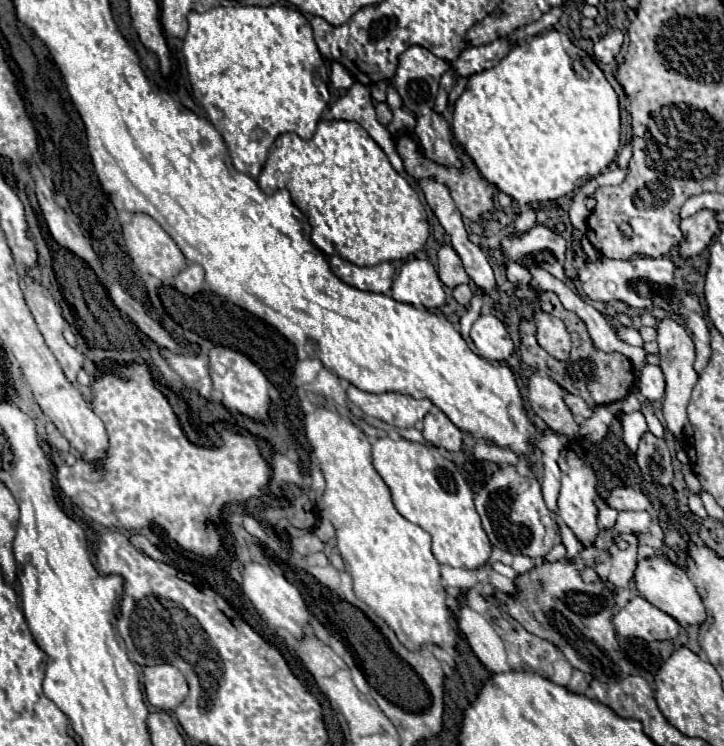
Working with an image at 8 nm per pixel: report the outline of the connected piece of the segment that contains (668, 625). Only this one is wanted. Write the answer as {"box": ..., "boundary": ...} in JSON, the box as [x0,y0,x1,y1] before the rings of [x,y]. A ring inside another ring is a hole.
{"box":[616,596,678,642],"boundary":[[[642,596],[632,598],[616,616],[616,632],[622,638],[642,638],[646,642],[654,640],[674,640],[678,636],[678,622],[652,606]]]}

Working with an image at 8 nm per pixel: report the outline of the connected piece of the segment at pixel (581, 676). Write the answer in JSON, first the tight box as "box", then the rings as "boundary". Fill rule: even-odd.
{"box":[568,670,592,694],"boundary":[[[574,670],[572,680],[570,680],[570,684],[568,684],[568,690],[576,692],[576,694],[584,694],[590,682],[592,682],[592,676],[590,676],[590,674],[580,672],[580,670]]]}

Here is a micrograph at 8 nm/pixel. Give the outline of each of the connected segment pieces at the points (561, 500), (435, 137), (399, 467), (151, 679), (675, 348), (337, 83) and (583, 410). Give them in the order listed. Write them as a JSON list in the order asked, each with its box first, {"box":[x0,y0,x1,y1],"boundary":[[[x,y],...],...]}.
[{"box":[558,450,598,544],"boundary":[[[562,450],[560,458],[558,458],[558,466],[562,472],[562,488],[560,488],[560,496],[558,496],[558,508],[560,508],[560,518],[564,524],[568,524],[568,528],[576,534],[576,538],[582,544],[590,544],[596,538],[598,526],[596,526],[596,506],[594,506],[594,496],[596,496],[596,474],[594,468],[590,464],[586,464],[582,458],[576,456],[576,452],[572,450]]]},{"box":[394,46,460,166],"boundary":[[[410,46],[404,56],[400,56],[398,62],[398,70],[394,76],[394,86],[398,90],[398,94],[402,96],[404,106],[416,116],[416,136],[420,140],[420,146],[424,148],[424,154],[430,160],[436,160],[440,164],[448,164],[448,166],[460,166],[460,160],[456,156],[456,150],[452,148],[452,132],[450,132],[450,124],[444,120],[442,114],[438,114],[434,110],[434,102],[436,102],[436,94],[438,94],[438,84],[442,74],[446,72],[446,62],[438,56],[434,56],[432,52],[428,52],[422,46]]]},{"box":[372,436,490,570],"boundary":[[[388,436],[374,440],[372,444],[372,464],[376,472],[382,476],[386,486],[390,488],[392,502],[396,510],[410,522],[418,524],[432,536],[432,554],[440,564],[448,564],[454,568],[476,570],[490,558],[490,540],[480,526],[480,516],[474,508],[474,494],[468,488],[464,476],[460,474],[458,466],[444,456],[440,456],[432,446],[410,442],[404,438],[392,440]]]},{"box":[144,664,188,712],"boundary":[[[172,664],[146,666],[144,668],[146,698],[154,708],[172,712],[188,694],[188,682],[184,674]]]},{"box":[658,318,698,440],"boundary":[[[664,318],[658,322],[658,346],[660,346],[660,368],[666,378],[666,396],[664,396],[664,426],[676,438],[682,440],[682,432],[688,424],[686,406],[692,394],[692,388],[698,380],[694,370],[694,342],[686,328],[676,318]]]},{"box":[330,62,354,89],"boundary":[[[338,62],[331,64],[330,84],[336,89],[349,89],[354,83],[354,78]]]},{"box":[566,394,596,420],"boundary":[[[566,394],[566,404],[568,404],[568,408],[572,410],[572,414],[574,414],[578,420],[590,418],[590,416],[594,414],[594,410],[596,410],[596,406],[586,404],[580,396],[574,396],[574,394]]]}]

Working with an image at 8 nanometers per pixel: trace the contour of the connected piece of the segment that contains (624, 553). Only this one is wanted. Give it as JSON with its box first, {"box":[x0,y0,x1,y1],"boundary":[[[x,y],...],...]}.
{"box":[608,536,636,588],"boundary":[[[636,536],[634,542],[630,542],[630,546],[626,550],[618,550],[616,546],[612,550],[616,550],[612,554],[612,562],[610,562],[610,576],[608,580],[612,580],[612,584],[616,584],[616,588],[624,588],[628,584],[628,580],[632,578],[632,572],[636,568]]]}

